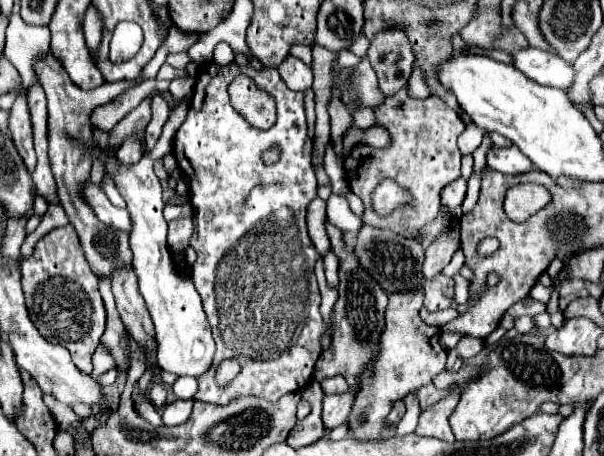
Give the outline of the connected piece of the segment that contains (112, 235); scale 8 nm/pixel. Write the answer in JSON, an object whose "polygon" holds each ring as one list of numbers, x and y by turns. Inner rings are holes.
{"polygon":[[169,27,169,35,165,42,159,47,153,59,143,68,137,82,129,82,122,80,116,83,105,83,93,91,83,91,79,87,75,87,75,83,71,83,67,71,63,71,61,63,53,57,47,55,45,59,41,59,41,63,35,67,39,81,47,93,47,107,49,107,49,159,51,159,51,169,59,187,59,199,61,205,69,217,69,223,75,227,75,231,81,237,81,245,83,251,87,255,87,261,93,269,93,273,97,277,111,277,111,273,117,267,129,265,131,263,131,251,129,251,129,243,127,243,127,233,125,231,115,231,111,227,107,227,105,223,101,223,93,209,85,203,83,195,81,195,81,187,83,183,89,179,89,171,91,171,91,153,87,153,87,149,81,149,77,143,79,139,87,139,93,141,93,127,91,127,91,113,95,107,109,103,111,99,115,99,117,95,125,93,132,87,139,85,141,82,154,78,160,67,166,62,170,53,179,53,179,51,187,51,193,43,197,43,199,35,189,35,189,33,181,33,177,27]]}

